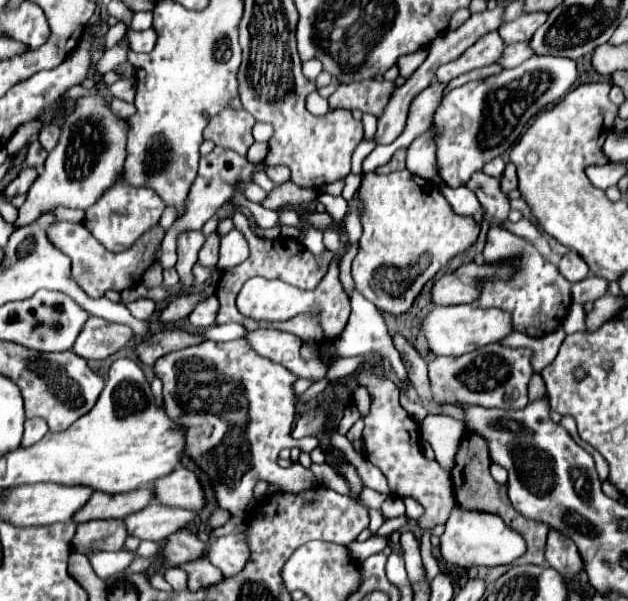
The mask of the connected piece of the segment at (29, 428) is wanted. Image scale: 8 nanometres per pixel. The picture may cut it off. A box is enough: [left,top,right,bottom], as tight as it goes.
[22,417,48,447]

